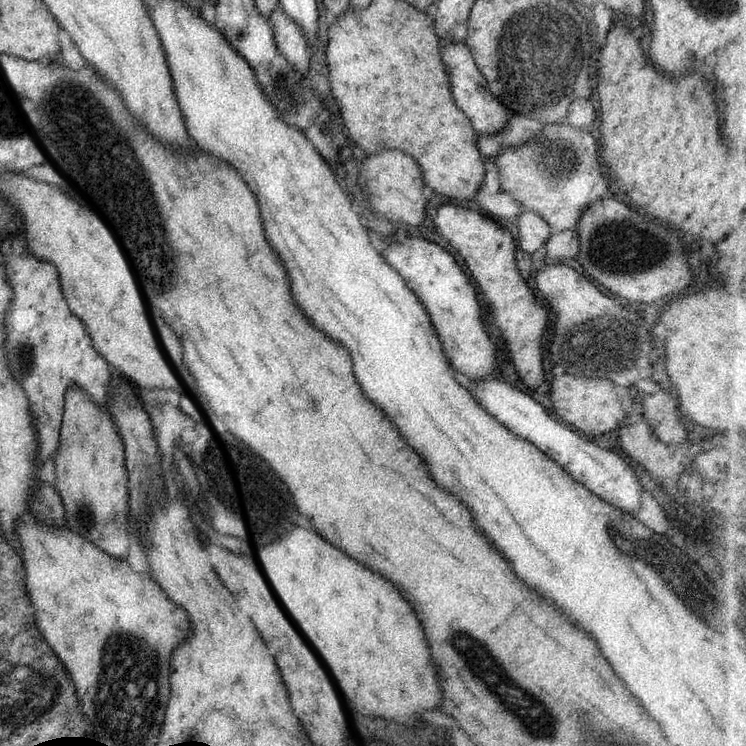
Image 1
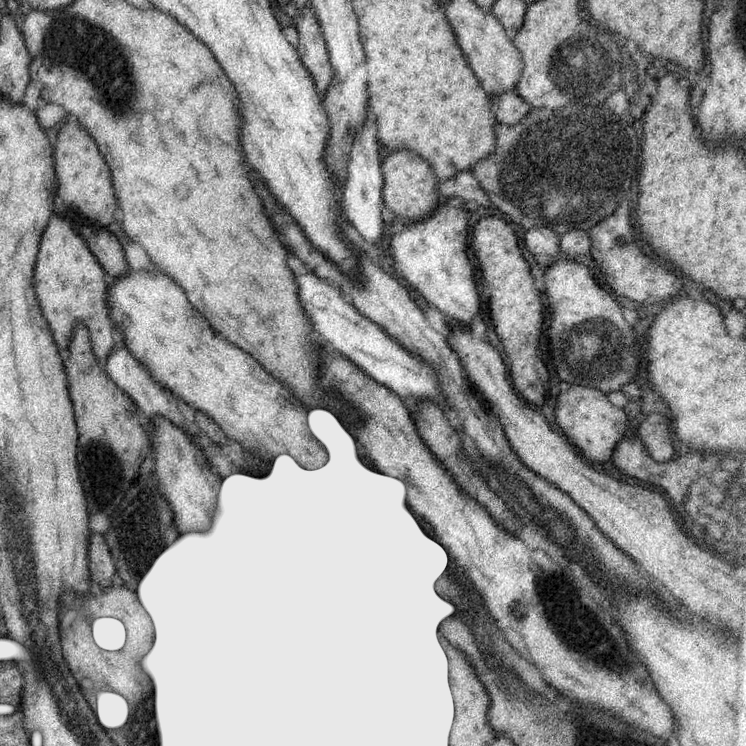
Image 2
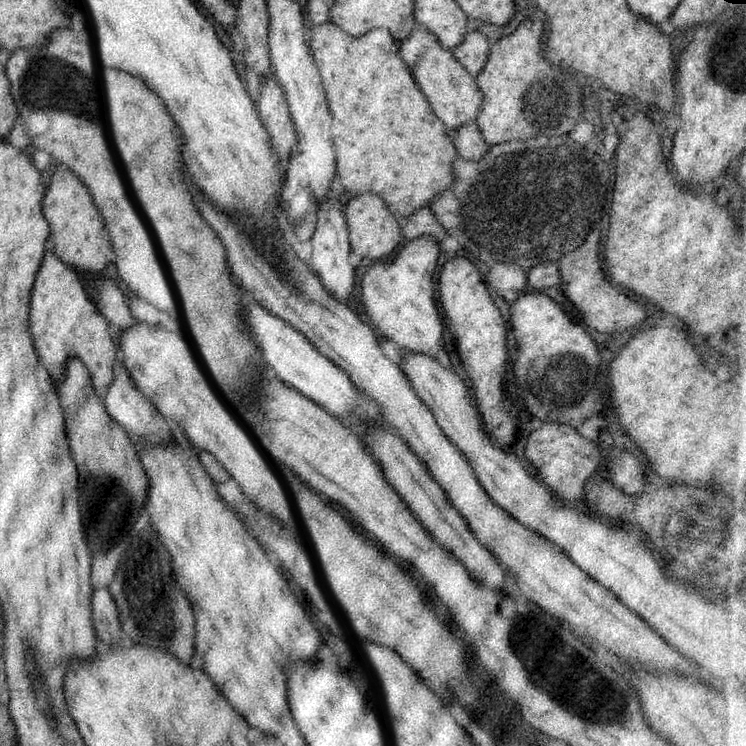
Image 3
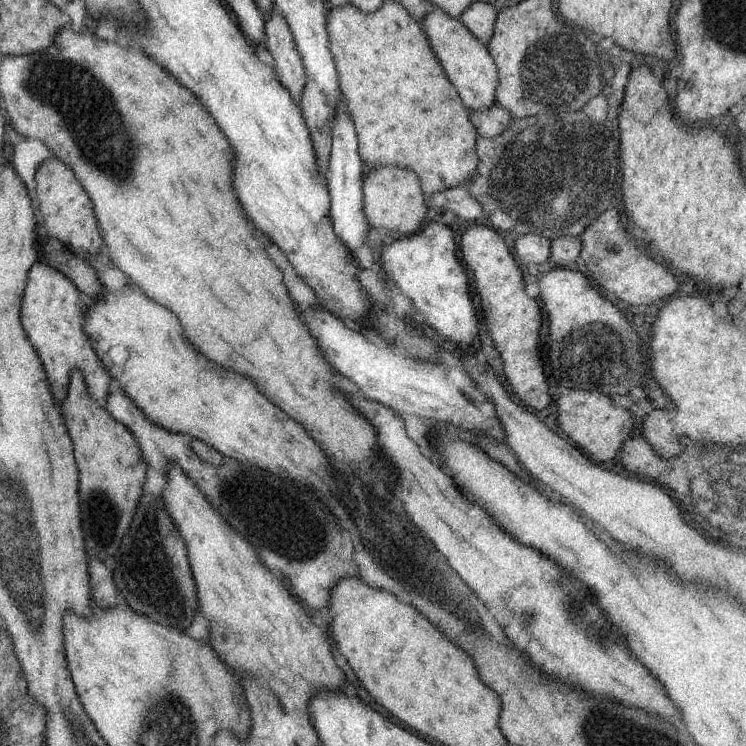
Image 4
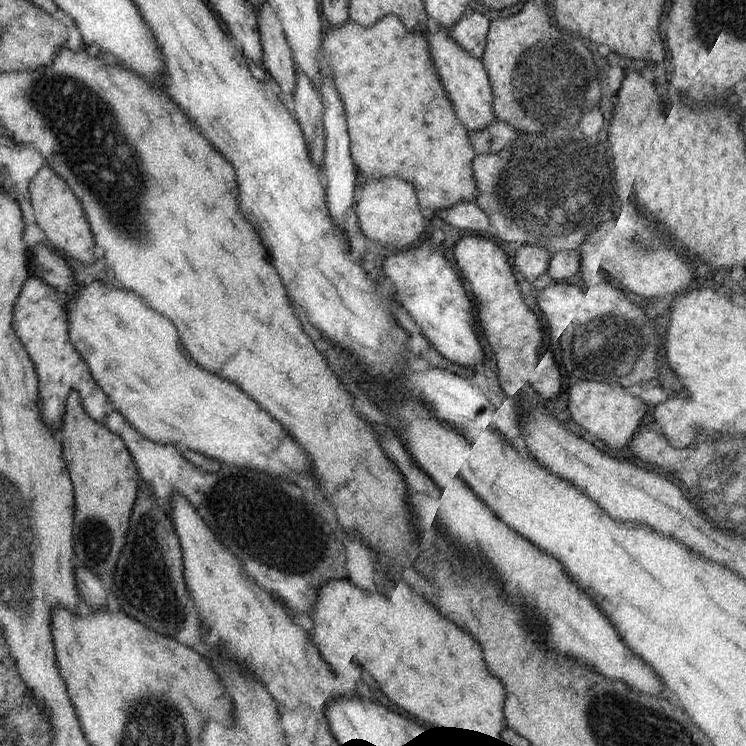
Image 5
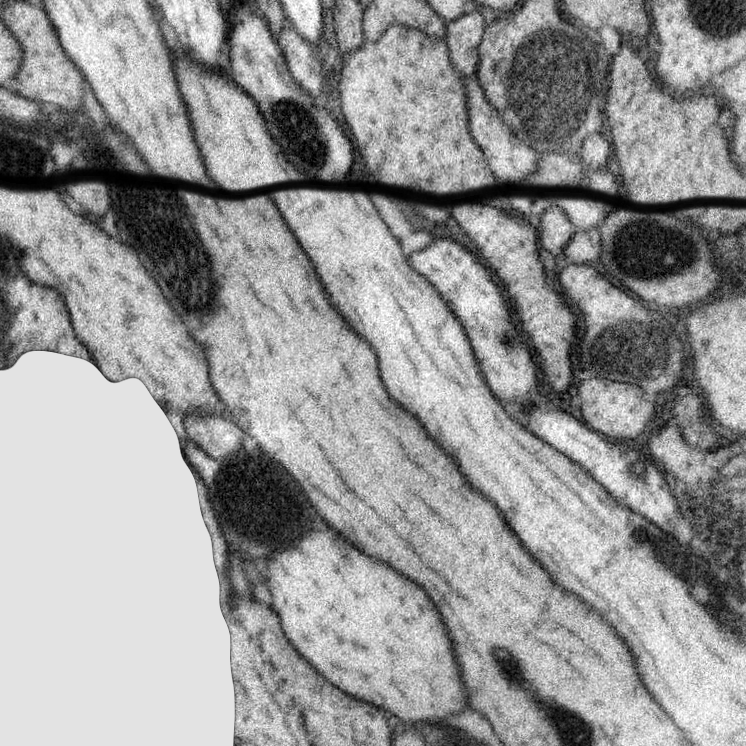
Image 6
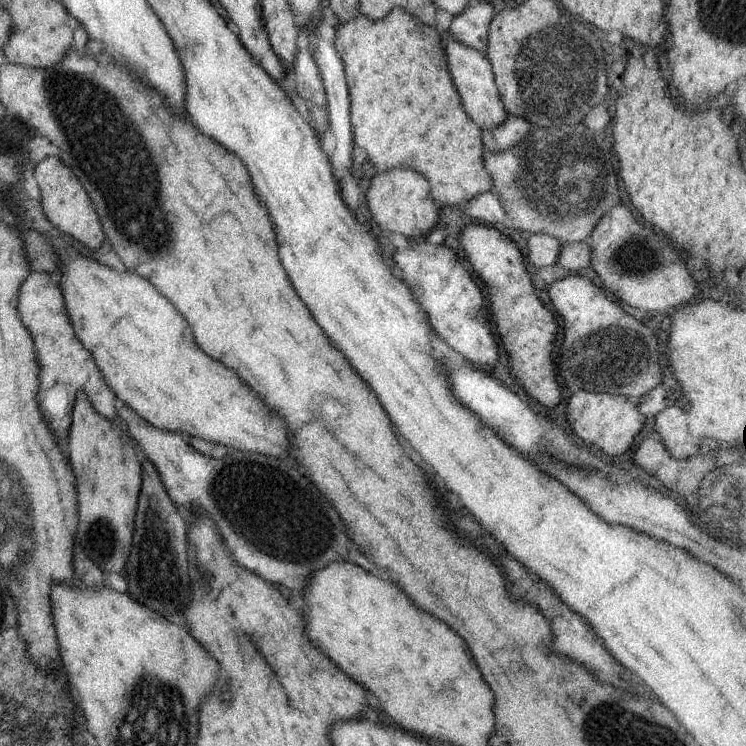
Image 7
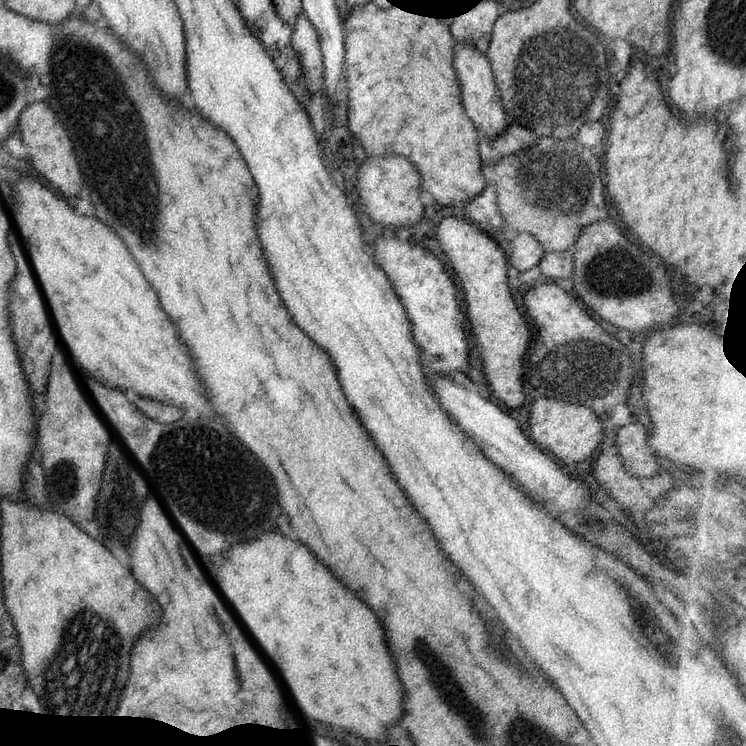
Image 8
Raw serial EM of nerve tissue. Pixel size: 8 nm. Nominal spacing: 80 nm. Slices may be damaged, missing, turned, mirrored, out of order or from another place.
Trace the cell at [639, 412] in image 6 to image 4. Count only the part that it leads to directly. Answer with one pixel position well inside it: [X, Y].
[591, 421]

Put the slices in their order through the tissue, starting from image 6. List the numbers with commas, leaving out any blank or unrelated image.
6, 1, 8, 7, 5, 4, 2, 3

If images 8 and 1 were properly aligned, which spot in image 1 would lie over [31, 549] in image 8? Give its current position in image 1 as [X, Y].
[65, 581]

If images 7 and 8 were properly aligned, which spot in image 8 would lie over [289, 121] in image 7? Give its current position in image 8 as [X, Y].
[283, 94]

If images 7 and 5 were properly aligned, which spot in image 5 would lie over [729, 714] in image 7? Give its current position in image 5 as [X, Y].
[735, 703]

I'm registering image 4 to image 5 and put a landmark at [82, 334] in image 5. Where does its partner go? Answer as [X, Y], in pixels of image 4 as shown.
[88, 323]

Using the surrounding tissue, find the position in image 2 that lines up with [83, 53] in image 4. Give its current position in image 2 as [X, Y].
[111, 19]

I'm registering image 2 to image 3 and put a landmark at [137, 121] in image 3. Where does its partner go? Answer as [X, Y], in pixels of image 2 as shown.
[181, 66]

